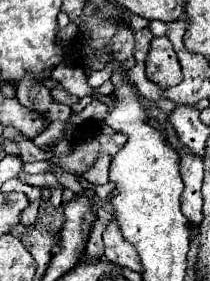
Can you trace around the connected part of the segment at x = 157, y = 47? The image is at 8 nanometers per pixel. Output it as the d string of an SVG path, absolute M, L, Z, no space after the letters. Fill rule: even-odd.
M154 38L146 58L146 76L162 90L176 86L182 80L182 70L178 56L168 38Z

